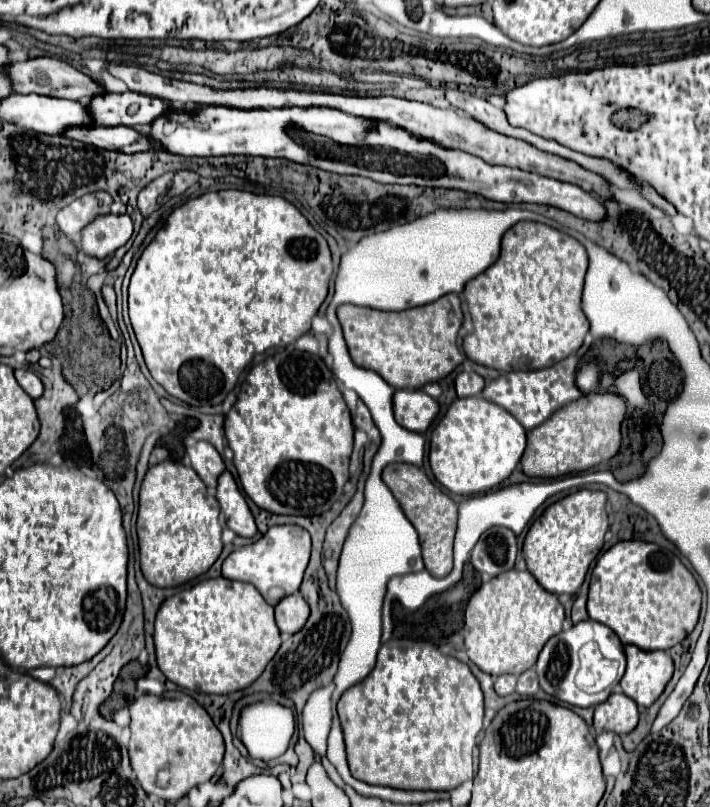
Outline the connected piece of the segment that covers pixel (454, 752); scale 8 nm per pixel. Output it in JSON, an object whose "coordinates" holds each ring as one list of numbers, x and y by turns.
{"coordinates":[[400,638,400,640,388,640,386,644,382,644,374,670,362,682,358,682,356,686,348,688,342,694,342,698,338,702,338,716,340,716,340,722,342,722,342,730,344,730,344,742,346,742,350,772,352,772,354,778,358,778,366,784,400,788,400,790,452,790,452,788,460,786,462,782,474,778,472,752,474,752,476,738,482,730,482,720,484,720,482,690,480,690,480,684,478,684,476,676,470,672,470,668,464,662,460,662,452,656,444,656,432,642]]}

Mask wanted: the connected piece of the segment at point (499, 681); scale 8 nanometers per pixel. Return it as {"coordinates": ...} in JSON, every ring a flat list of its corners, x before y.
{"coordinates":[[504,674,504,676,498,676,494,680,494,690,500,694,500,696,508,696,512,694,516,688,516,676,512,674]]}

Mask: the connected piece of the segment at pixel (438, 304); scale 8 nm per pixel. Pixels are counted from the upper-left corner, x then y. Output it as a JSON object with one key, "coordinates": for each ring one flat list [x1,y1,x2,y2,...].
{"coordinates":[[446,294,440,300,404,312,382,312,362,306,340,306,338,320,354,364,374,370,390,386,422,388,424,384,446,378,466,356,462,356,456,338,464,314,458,294]]}

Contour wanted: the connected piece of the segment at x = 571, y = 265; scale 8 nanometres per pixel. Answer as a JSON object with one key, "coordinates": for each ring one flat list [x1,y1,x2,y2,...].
{"coordinates":[[538,222,514,224,504,234,500,258,464,288,468,310,474,322,474,332,464,338,466,356,476,364,500,372,512,372,518,368,546,368,574,354,590,330,588,318,582,312,582,286,586,270,586,248,576,238]]}

